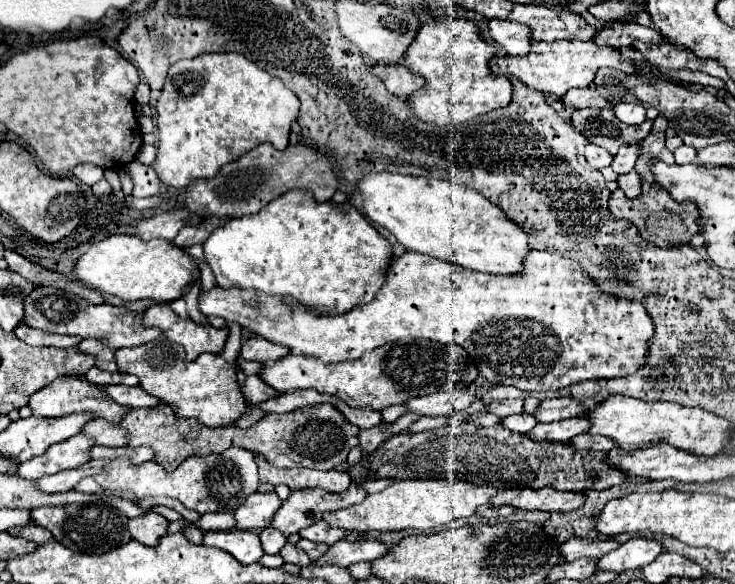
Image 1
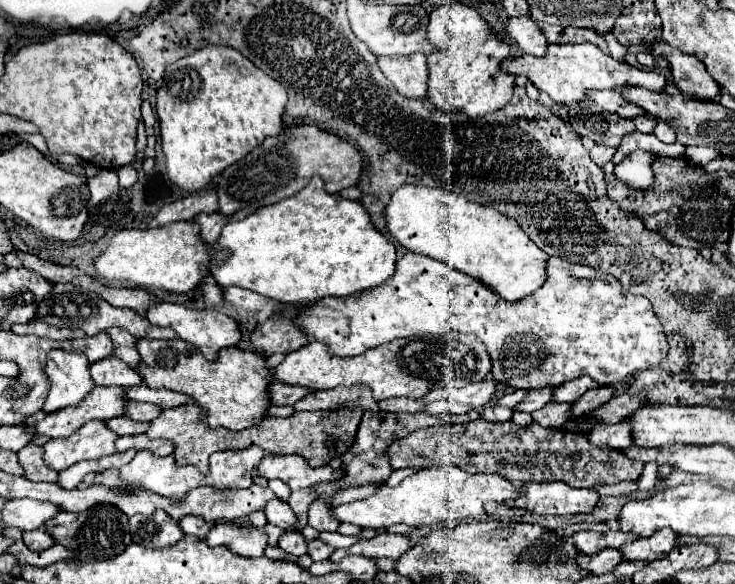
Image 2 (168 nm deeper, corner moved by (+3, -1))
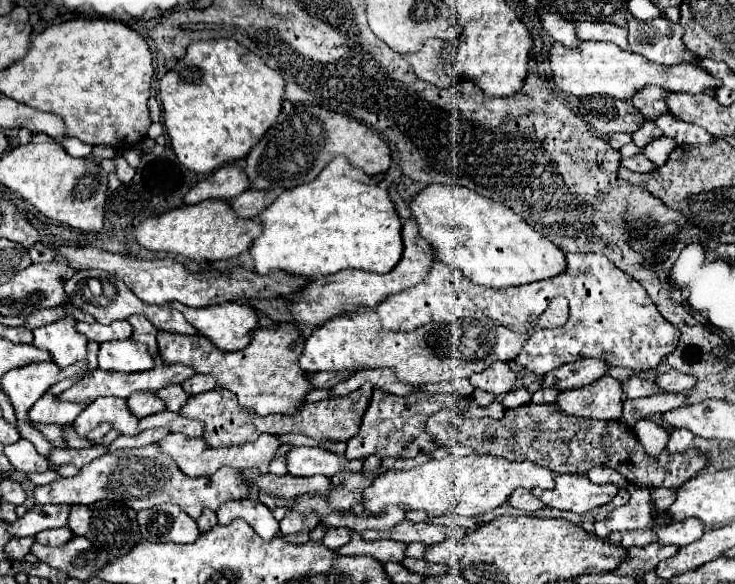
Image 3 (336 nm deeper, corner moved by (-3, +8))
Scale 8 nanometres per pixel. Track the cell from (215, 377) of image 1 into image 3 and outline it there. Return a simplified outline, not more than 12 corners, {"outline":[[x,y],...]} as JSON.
{"outline":[[292,324],[238,352],[158,332],[164,364],[214,376],[258,416],[295,414],[306,372]]}

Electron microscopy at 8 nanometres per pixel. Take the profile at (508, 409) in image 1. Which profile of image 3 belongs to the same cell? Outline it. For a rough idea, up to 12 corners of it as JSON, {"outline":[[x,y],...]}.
{"outline":[[592,358],[564,364],[542,376],[542,388],[582,388],[604,376]]}

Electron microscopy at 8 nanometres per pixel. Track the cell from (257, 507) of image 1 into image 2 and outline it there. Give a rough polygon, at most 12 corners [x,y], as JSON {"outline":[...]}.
{"outline":[[268,501],[264,513],[270,523],[284,531],[298,525],[290,505]]}

